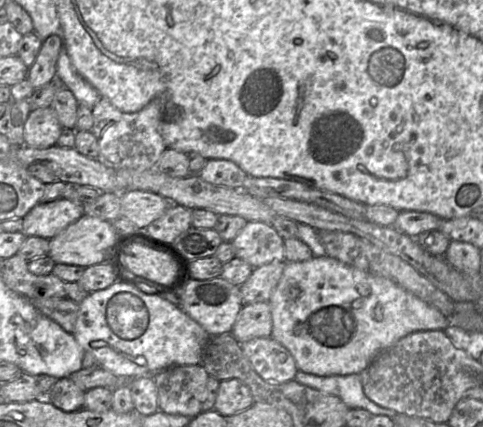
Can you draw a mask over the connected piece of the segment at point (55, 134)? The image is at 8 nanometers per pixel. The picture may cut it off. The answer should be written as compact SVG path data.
M50 107L31 110L24 126L24 144L45 149L57 144L62 126L54 109Z

